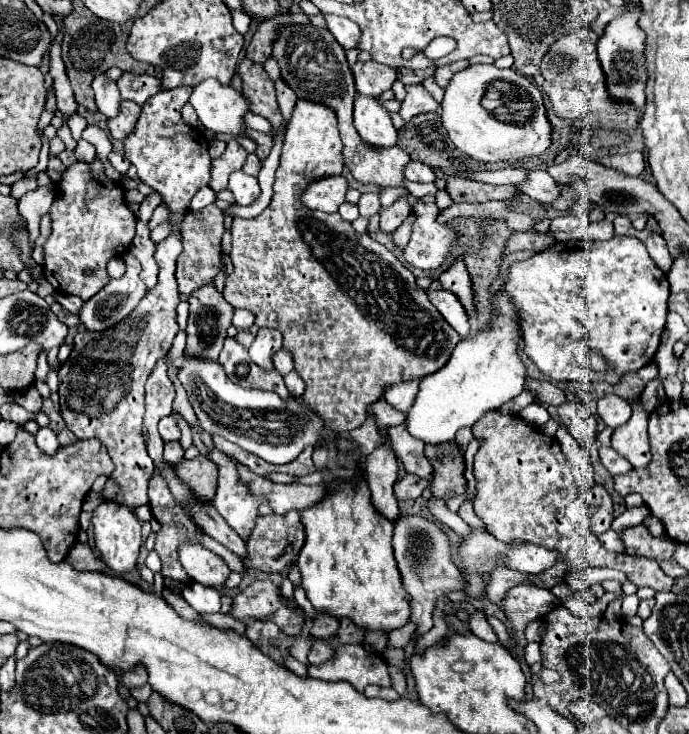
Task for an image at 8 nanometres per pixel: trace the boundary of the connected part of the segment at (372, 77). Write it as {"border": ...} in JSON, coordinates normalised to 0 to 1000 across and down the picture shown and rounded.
{"border":[[[517,84],[511,90],[517,106],[517,123],[528,131],[552,131],[554,125],[566,123],[575,109],[575,98],[552,84]]]}

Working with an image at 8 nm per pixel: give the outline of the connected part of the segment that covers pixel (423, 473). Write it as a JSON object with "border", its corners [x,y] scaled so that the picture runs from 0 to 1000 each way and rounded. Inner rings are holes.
{"border":[[[586,578],[569,580],[563,586],[563,591],[566,591],[566,602],[575,613],[575,621],[583,627],[586,638],[595,646],[604,646],[624,657],[624,651],[630,651],[630,646],[627,646],[627,635],[624,635],[621,624],[615,621],[615,602],[610,602],[607,597],[598,597],[589,589]]]}

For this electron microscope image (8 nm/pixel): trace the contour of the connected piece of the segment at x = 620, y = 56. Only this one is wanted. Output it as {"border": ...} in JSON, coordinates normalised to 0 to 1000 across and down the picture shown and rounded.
{"border":[[[888,27],[880,35],[880,41],[882,41],[882,54],[874,52],[868,57],[868,79],[871,79],[871,87],[880,101],[882,125],[891,134],[914,136],[914,139],[920,139],[923,147],[932,147],[935,144],[935,109],[938,109],[938,104],[932,101],[935,98],[935,79],[932,79],[935,46],[926,46],[923,30]]]}

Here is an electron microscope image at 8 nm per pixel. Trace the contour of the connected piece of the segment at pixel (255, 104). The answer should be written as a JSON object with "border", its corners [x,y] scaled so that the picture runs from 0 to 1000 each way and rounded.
{"border":[[[354,79],[345,90],[345,101],[351,106],[351,128],[363,136],[363,150],[383,158],[395,169],[398,180],[403,180],[412,169],[412,161],[401,142],[398,112],[389,106],[383,90]]]}

